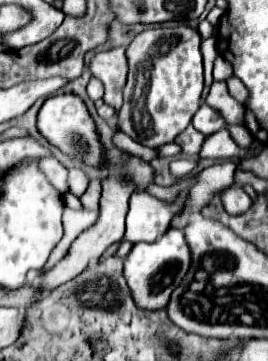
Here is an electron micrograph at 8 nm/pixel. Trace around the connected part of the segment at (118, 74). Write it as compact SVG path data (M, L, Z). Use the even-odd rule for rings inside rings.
M113 48L107 52L99 52L91 58L89 62L89 70L91 76L101 80L105 86L105 104L115 108L115 116L109 120L109 126L119 132L117 126L117 114L119 108L123 106L123 88L127 82L127 72L129 72L129 64L127 64L127 56L125 56L125 48Z

